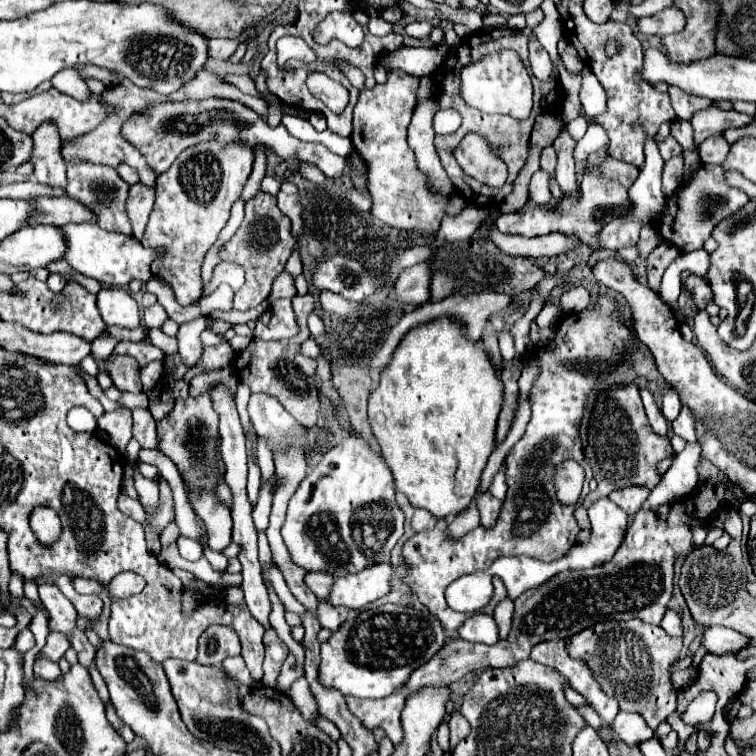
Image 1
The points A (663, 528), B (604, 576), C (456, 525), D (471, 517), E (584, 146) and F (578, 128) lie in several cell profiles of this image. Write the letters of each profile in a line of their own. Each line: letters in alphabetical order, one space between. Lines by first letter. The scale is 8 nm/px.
A B
C D
E
F

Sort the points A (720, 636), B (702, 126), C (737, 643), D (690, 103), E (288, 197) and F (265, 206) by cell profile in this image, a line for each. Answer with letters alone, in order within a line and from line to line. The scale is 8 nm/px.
A C
B
D
E
F

